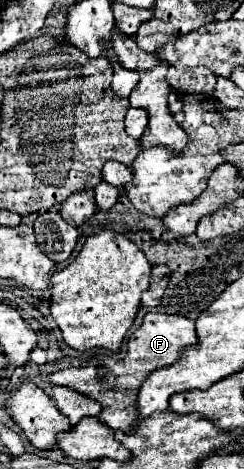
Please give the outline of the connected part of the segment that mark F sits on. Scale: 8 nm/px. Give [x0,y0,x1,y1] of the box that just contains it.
[49,313,197,435]

